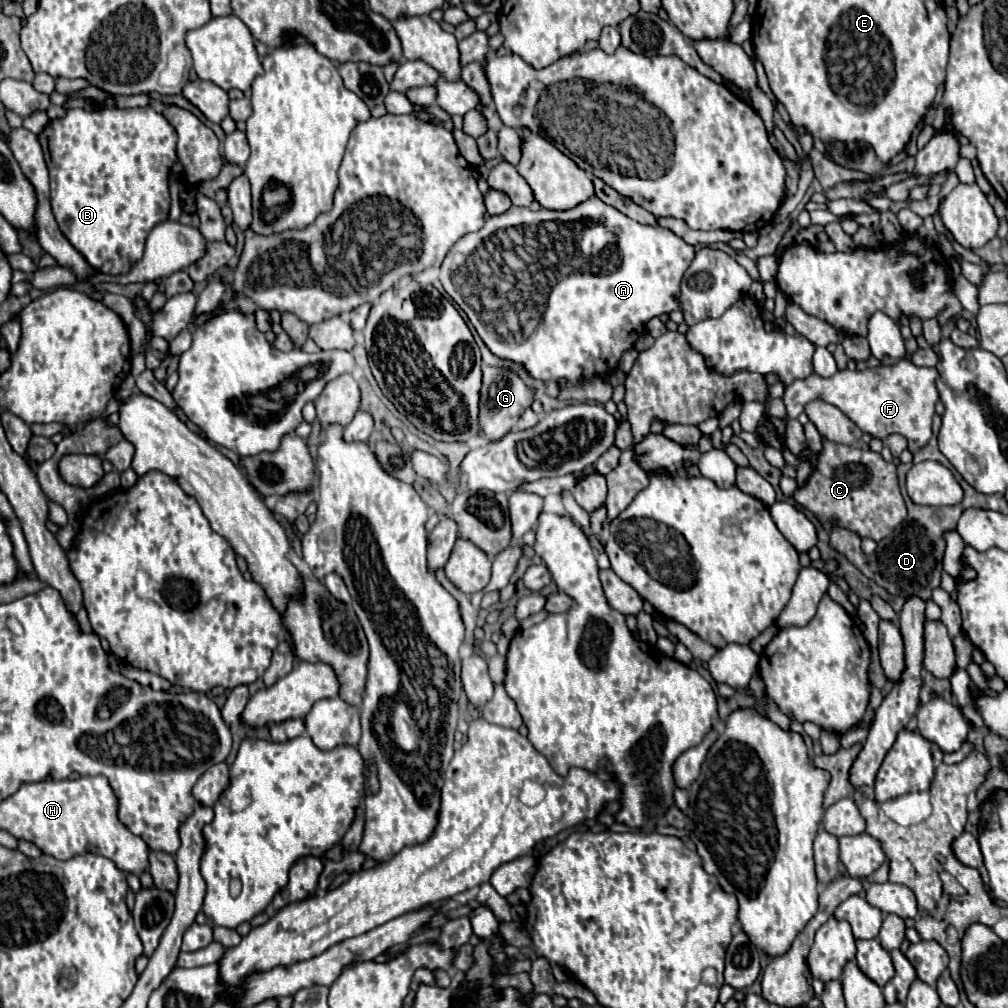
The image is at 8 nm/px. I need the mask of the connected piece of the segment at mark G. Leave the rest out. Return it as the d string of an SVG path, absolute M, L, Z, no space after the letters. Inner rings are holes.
M482 366L484 372L484 384L482 384L482 398L480 398L480 428L482 434L488 438L500 438L506 432L510 432L522 412L530 408L530 402L534 400L534 390L524 384L524 380L508 368L498 368L498 366Z

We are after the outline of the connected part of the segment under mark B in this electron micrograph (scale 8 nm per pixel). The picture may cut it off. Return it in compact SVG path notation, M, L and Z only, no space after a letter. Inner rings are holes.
M72 108L64 118L52 120L38 138L50 170L50 200L60 230L98 272L110 276L128 274L144 254L148 232L168 218L168 172L176 162L176 130L150 108L104 108L102 112Z

